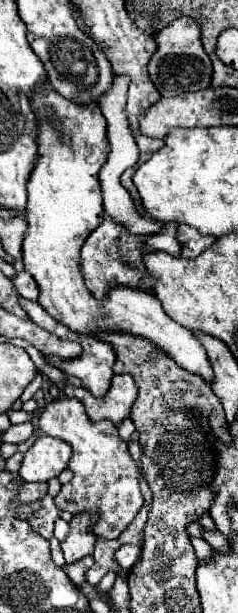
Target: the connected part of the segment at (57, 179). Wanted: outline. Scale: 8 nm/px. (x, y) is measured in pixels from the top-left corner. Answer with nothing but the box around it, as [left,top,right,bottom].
[23,83,211,382]

